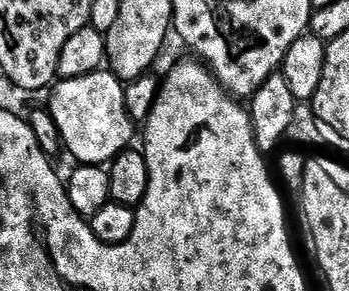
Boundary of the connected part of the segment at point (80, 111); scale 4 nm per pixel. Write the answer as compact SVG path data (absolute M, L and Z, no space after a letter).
M108 68L87 76L66 78L52 87L53 99L47 103L47 109L59 128L64 149L70 150L80 165L104 167L134 145L135 120L127 112L125 88L126 83Z

